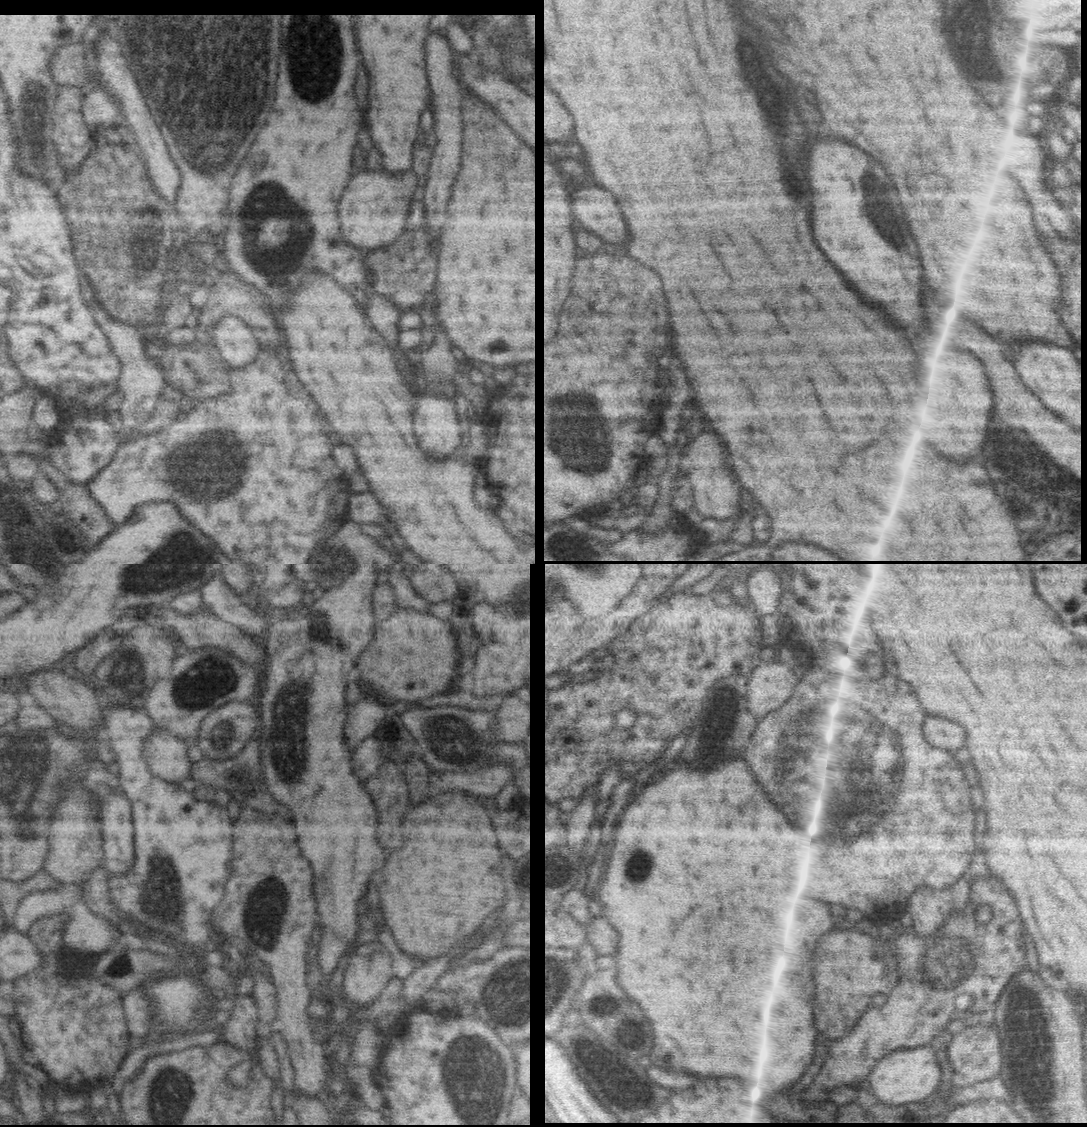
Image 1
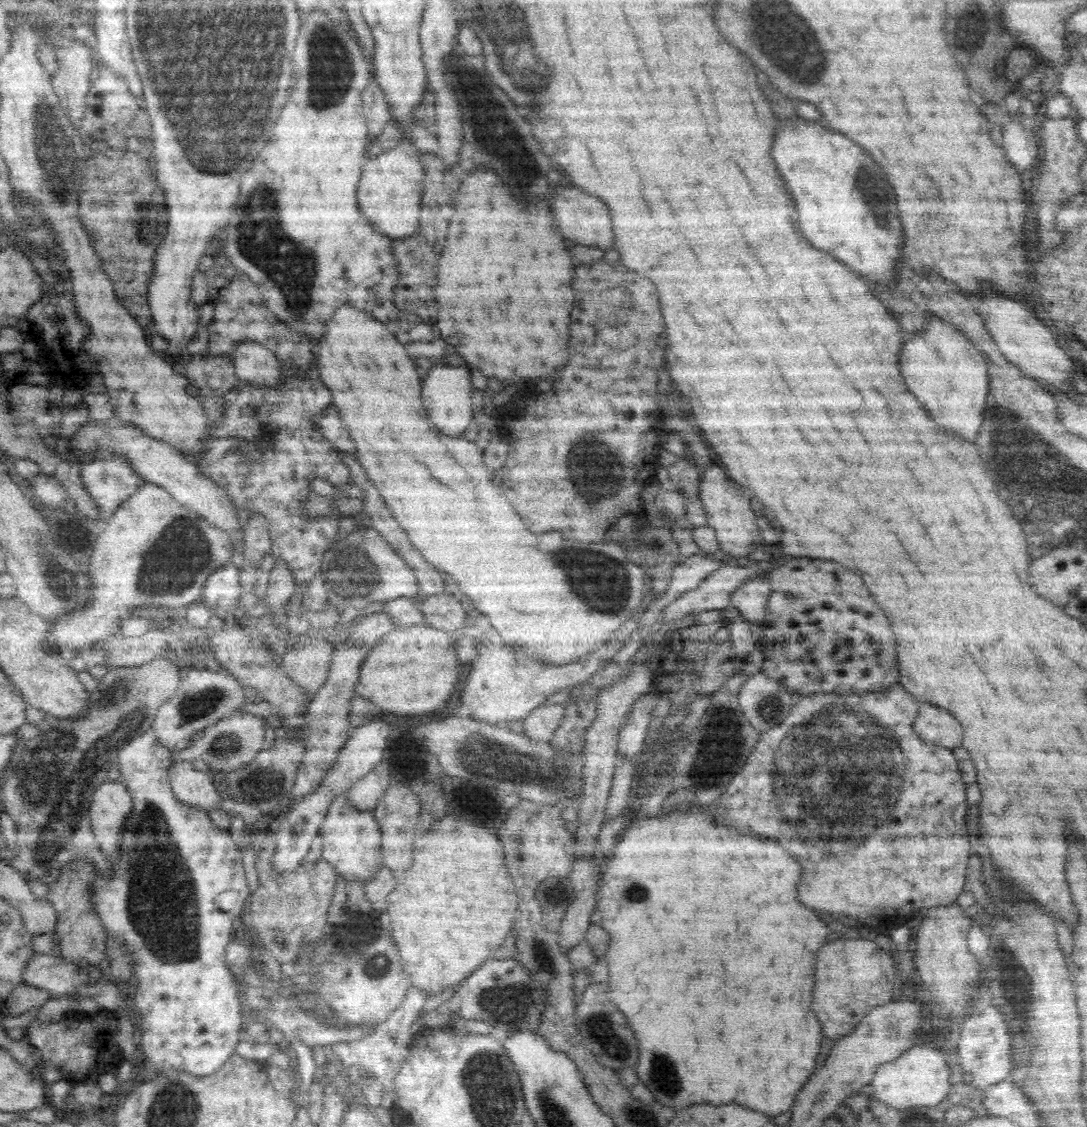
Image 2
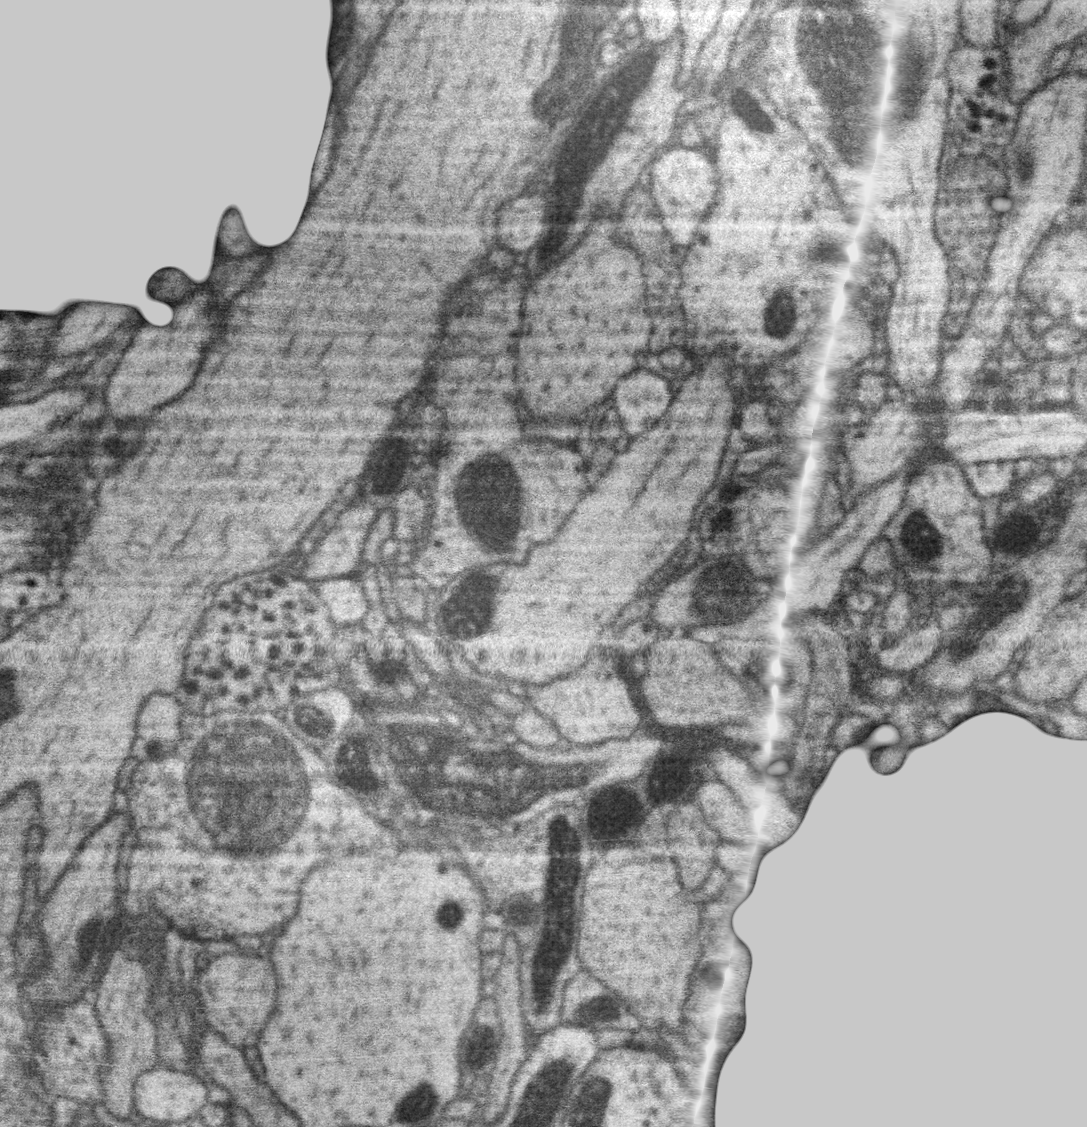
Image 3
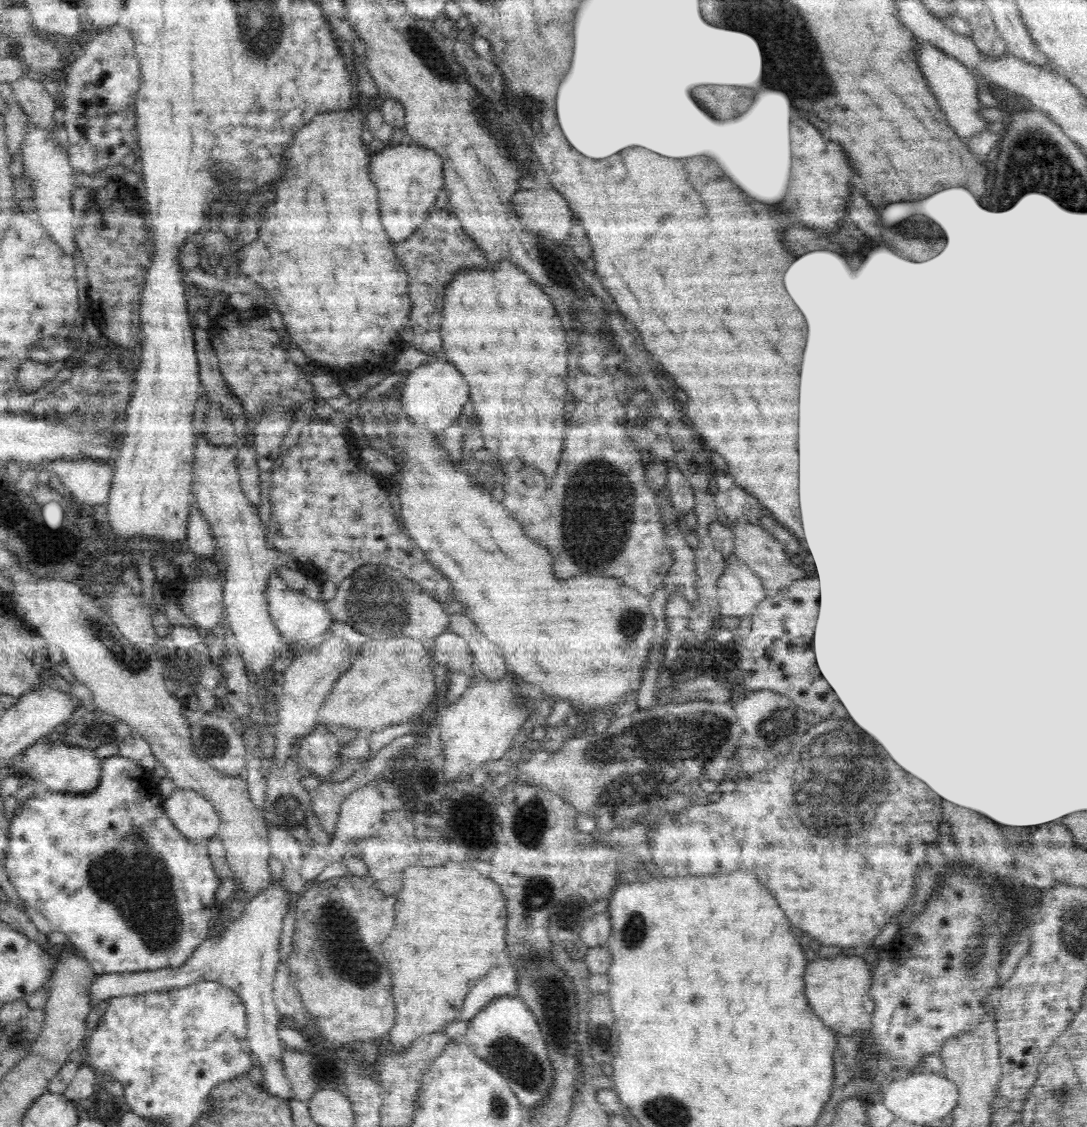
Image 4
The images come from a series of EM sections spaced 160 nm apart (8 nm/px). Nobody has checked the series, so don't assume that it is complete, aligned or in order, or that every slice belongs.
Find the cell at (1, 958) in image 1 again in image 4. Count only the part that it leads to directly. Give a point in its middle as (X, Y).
(243, 958)

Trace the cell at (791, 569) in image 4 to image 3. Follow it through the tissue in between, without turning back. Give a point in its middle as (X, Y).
(338, 554)

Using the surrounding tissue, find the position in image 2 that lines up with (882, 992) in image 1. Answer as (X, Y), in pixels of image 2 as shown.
(882, 991)

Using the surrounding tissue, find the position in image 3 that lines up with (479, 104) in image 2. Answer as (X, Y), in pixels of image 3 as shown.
(606, 111)

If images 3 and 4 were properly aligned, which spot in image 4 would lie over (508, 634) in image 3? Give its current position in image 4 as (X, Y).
(577, 627)

